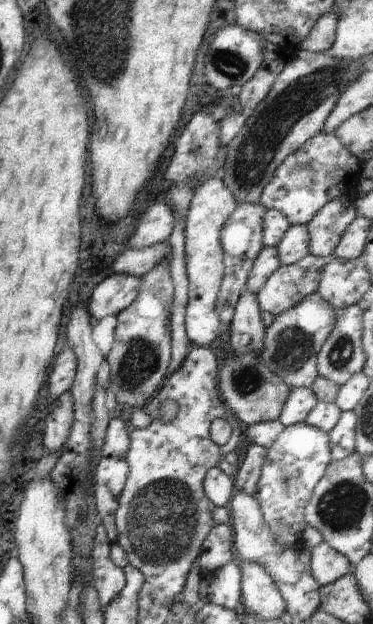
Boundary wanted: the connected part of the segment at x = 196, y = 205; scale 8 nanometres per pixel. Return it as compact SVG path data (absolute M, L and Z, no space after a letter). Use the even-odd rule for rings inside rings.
M217 176L201 184L193 194L185 220L185 265L188 278L188 302L185 310L185 332L193 346L217 344L226 332L215 310L224 274L224 252L220 241L221 227L235 210L237 202L229 188Z

